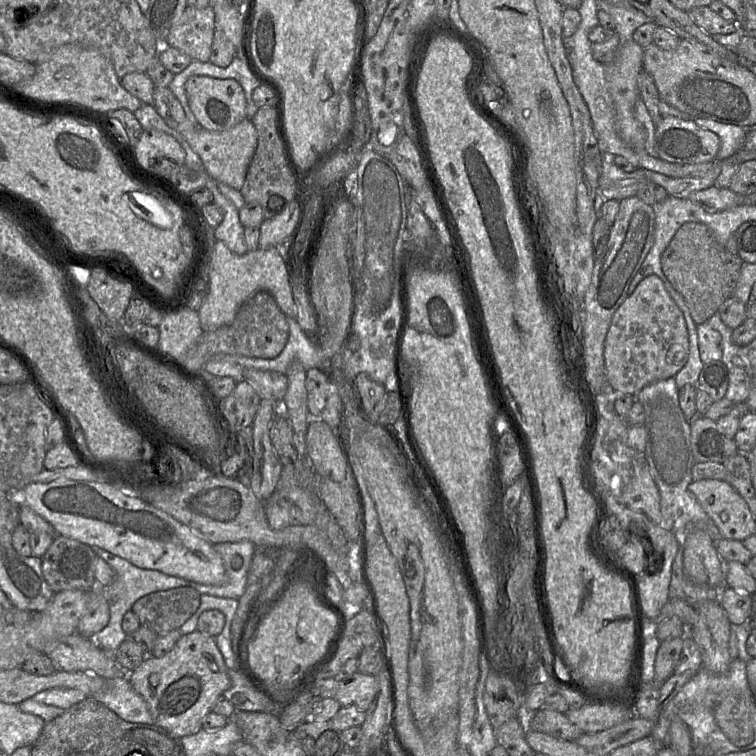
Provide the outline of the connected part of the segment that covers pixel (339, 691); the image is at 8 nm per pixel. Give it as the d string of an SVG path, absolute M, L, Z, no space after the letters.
M356 672L348 679L331 683L327 689L342 707L355 706L366 712L377 695L378 677Z

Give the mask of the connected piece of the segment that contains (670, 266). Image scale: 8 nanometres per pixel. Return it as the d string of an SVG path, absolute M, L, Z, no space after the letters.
M686 222L675 233L661 256L667 280L684 298L696 325L707 322L733 294L742 260L722 246L712 229L702 223Z

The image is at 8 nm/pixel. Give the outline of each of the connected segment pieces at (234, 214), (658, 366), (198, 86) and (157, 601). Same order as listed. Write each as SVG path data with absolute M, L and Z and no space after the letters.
M209 176L205 187L212 192L213 203L221 208L224 218L220 225L210 233L210 238L213 238L213 243L223 242L238 255L245 254L248 251L244 237L245 227L240 223L239 210L219 191L216 182Z
M646 277L616 310L607 332L604 361L612 392L636 395L650 383L674 377L688 356L689 337L682 311L659 277Z
M192 76L185 83L188 105L199 125L210 131L228 130L247 117L247 102L242 86L234 79Z
M191 587L157 591L138 599L132 606L141 625L164 635L179 629L199 608L201 594Z

